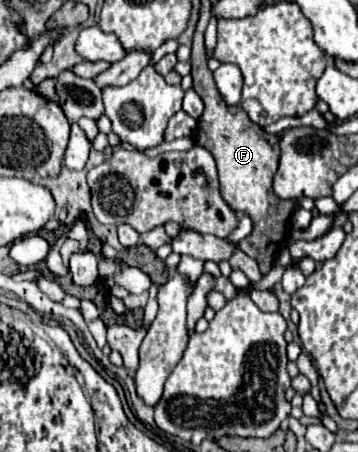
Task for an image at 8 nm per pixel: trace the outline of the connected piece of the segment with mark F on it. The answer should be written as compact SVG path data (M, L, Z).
M209 71L199 73L195 77L195 89L205 103L205 111L197 123L195 143L213 153L213 157L217 161L217 171L219 171L219 191L221 191L221 197L227 201L227 205L233 211L245 213L253 219L253 231L249 237L245 237L239 243L239 247L247 255L257 259L261 273L267 275L273 267L275 255L283 247L287 247L287 239L291 233L289 231L291 215L299 209L299 203L277 199L273 193L273 187L271 187L271 179L273 179L273 175L277 171L277 163L279 163L279 137L267 135L259 125L255 125L247 117L247 113L243 113L243 109L231 107L217 95L211 95L209 93L211 89L207 85L207 81L211 81L211 79L213 77L209 75Z

